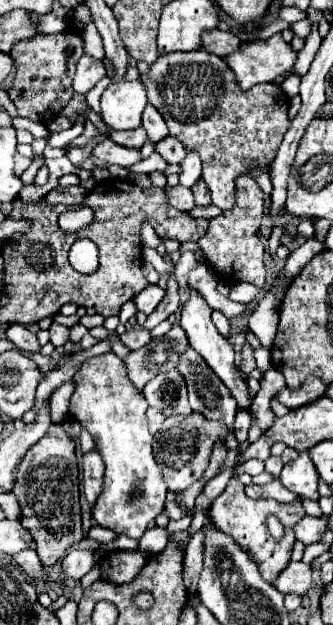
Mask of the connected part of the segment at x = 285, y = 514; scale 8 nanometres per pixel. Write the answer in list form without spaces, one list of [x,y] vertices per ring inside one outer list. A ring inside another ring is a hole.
[[[232,477],[228,481],[224,493],[218,499],[214,499],[214,503],[210,507],[210,515],[212,515],[212,523],[220,531],[224,531],[230,537],[234,537],[240,543],[240,547],[244,547],[248,551],[248,555],[252,557],[252,561],[258,565],[260,575],[268,583],[272,583],[272,579],[276,579],[276,575],[280,575],[280,571],[290,563],[292,545],[296,541],[296,537],[292,535],[292,527],[306,513],[304,513],[304,507],[302,507],[302,499],[300,497],[296,501],[292,501],[292,503],[278,503],[274,499],[254,501],[254,499],[250,499],[244,493],[244,485],[238,481],[238,477]],[[268,515],[276,515],[282,521],[282,525],[284,525],[284,537],[282,539],[274,539],[268,533],[268,527],[266,527],[266,517]]]

